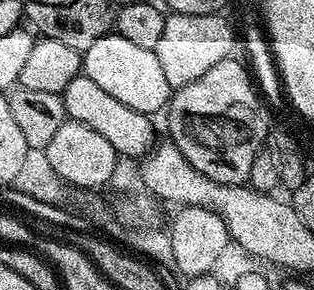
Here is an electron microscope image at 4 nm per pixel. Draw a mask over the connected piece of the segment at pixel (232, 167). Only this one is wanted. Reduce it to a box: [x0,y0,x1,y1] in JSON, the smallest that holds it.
[167,57,270,185]

